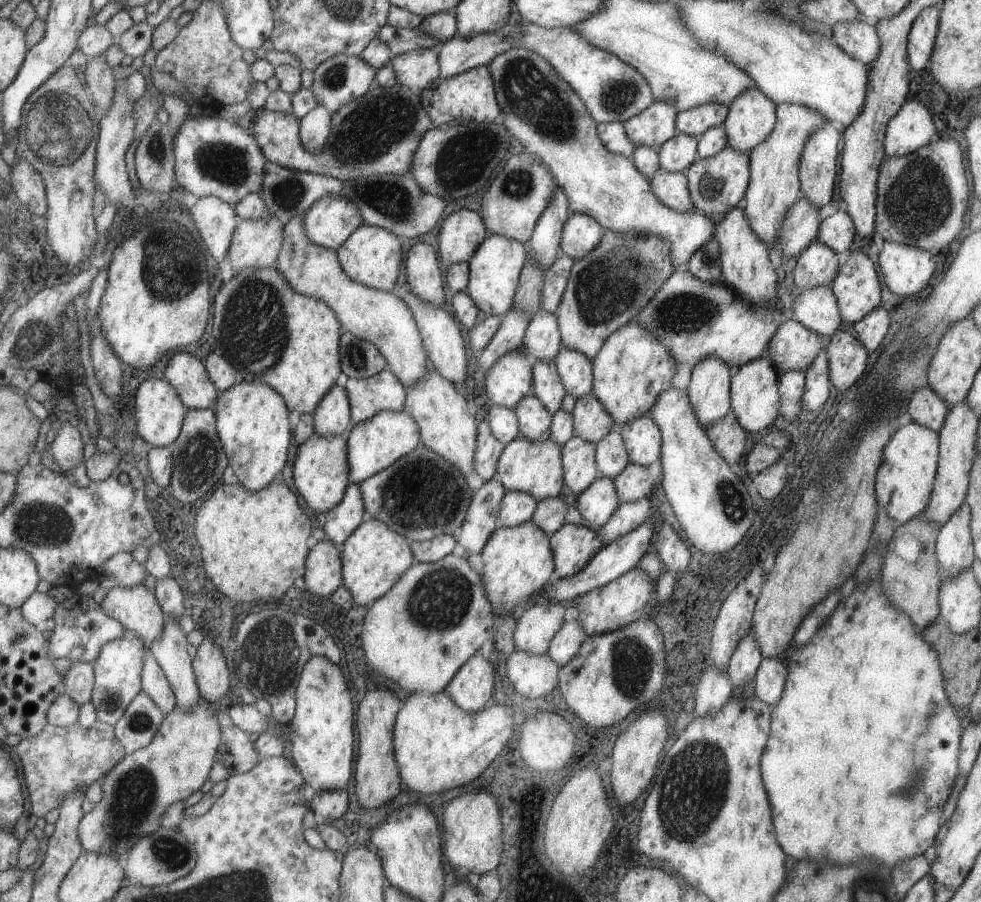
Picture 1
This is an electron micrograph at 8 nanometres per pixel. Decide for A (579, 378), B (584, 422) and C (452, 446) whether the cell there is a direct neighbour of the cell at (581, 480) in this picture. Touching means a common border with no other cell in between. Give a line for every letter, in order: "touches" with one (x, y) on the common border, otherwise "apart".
A: apart
B: touches (584, 439)
C: apart

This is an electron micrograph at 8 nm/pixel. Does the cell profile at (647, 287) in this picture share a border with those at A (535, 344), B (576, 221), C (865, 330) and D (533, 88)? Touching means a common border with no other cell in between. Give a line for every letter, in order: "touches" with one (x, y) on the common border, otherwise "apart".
A: touches (555, 320)
B: touches (587, 252)
C: apart
D: touches (647, 234)

